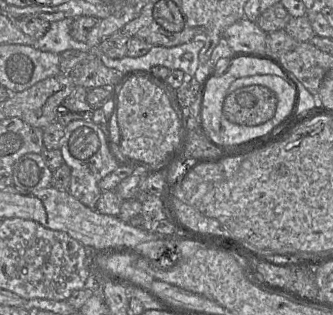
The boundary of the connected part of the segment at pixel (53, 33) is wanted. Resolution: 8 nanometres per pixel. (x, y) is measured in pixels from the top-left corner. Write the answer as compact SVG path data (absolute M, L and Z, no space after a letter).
M64 18L50 22L47 32L34 42L34 47L41 51L49 51L61 54L66 50L80 50L94 52L87 43L74 39L70 34L70 28L75 18Z

